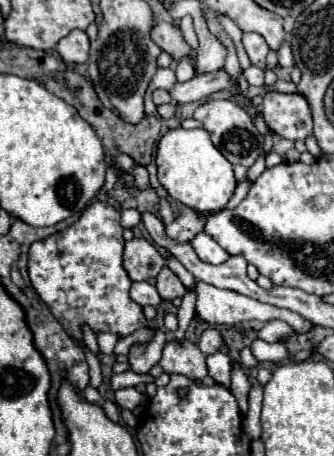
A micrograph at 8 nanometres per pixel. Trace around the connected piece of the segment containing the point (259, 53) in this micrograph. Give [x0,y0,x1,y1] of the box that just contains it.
[244,33,268,67]

